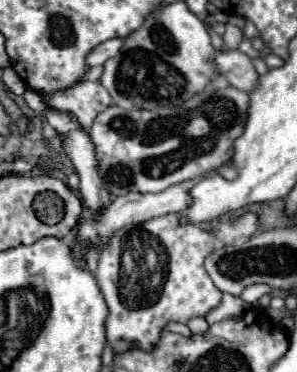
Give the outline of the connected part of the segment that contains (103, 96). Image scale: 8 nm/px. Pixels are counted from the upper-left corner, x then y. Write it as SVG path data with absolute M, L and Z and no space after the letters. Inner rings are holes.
M77 83L69 89L59 89L53 95L41 95L45 105L57 109L57 111L69 111L73 113L81 125L87 129L91 127L97 113L111 107L111 95L107 89L103 89L101 83Z

